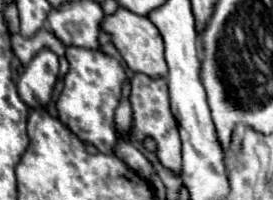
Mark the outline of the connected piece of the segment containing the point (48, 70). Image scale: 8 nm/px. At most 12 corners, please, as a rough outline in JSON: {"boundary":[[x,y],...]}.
{"boundary":[[49,48],[25,66],[17,80],[29,108],[51,102],[57,56]]}

